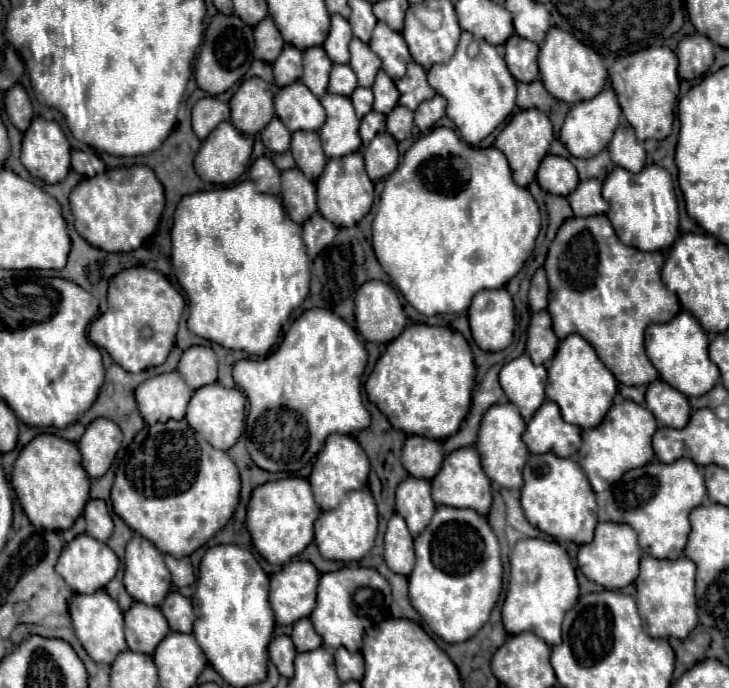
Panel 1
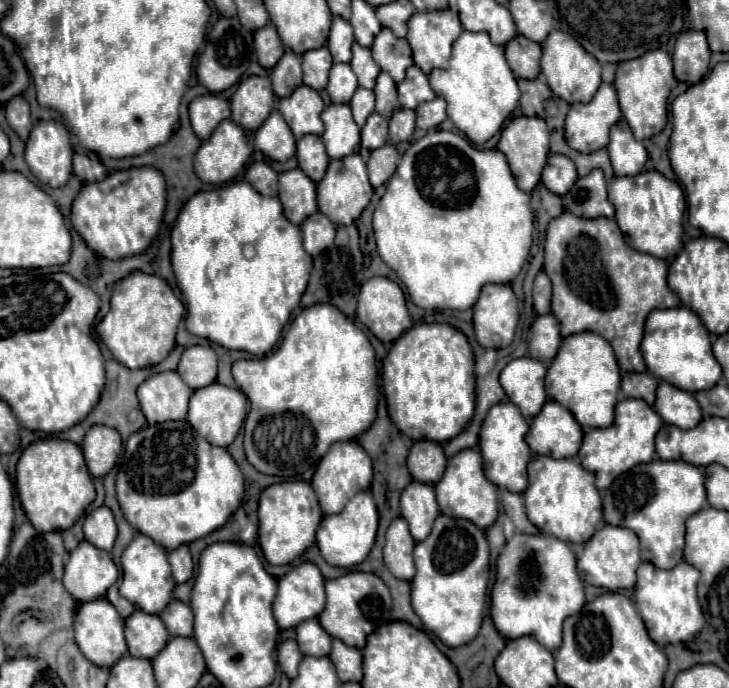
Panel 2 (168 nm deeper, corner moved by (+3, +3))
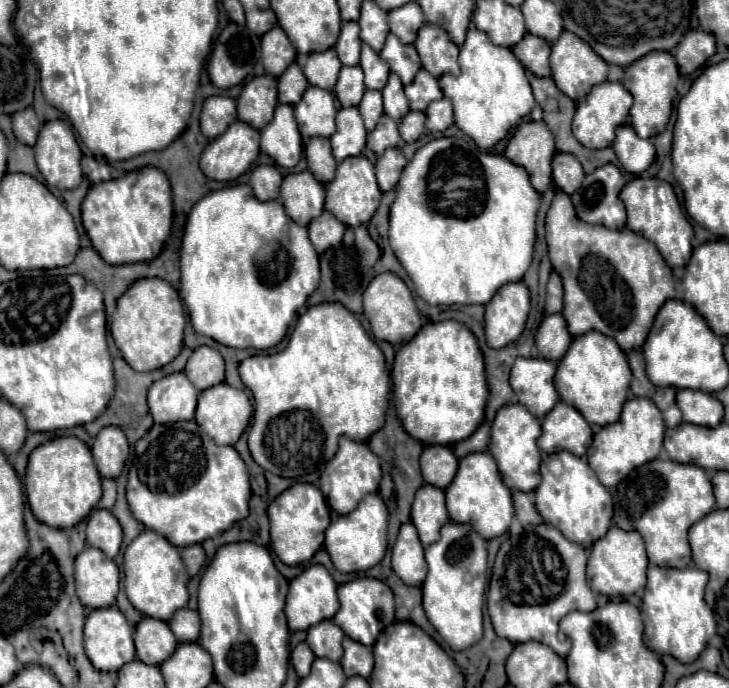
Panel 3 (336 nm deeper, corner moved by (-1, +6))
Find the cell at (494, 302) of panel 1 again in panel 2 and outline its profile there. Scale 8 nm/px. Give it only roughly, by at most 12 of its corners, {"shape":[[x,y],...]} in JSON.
{"shape":[[509,284],[483,286],[473,328],[483,348],[513,342],[519,302]]}

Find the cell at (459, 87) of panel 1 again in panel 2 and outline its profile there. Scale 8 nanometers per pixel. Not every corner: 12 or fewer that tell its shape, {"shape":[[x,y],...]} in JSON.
{"shape":[[463,30],[429,84],[477,146],[521,98],[503,48]]}

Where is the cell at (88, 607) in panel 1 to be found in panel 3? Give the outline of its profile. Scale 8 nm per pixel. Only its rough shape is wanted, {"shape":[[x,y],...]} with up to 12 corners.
{"shape":[[117,607],[91,611],[85,653],[97,671],[135,659],[133,631]]}

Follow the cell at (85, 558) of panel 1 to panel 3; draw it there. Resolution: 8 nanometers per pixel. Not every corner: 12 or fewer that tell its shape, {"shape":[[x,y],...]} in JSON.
{"shape":[[99,549],[75,559],[81,603],[111,607],[119,569]]}

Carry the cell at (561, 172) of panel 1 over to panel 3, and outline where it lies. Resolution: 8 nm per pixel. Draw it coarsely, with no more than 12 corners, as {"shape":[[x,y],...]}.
{"shape":[[557,153],[553,183],[565,193],[581,187],[585,173],[577,157]]}

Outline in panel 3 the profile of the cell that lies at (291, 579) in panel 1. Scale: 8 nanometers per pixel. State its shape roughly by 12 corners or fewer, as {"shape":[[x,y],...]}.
{"shape":[[323,565],[291,579],[291,631],[331,619],[337,583]]}

